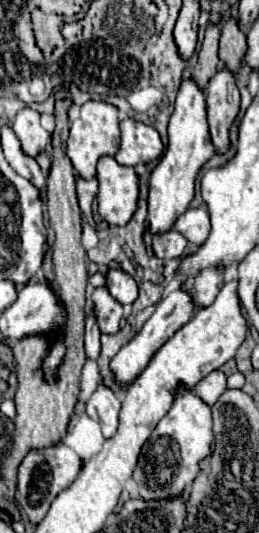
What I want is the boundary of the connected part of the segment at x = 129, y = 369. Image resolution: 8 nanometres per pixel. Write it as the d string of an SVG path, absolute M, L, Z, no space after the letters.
M175 289L173 293L169 293L169 295L157 305L155 313L147 319L147 323L145 323L143 329L135 335L135 339L129 341L129 343L113 357L111 369L115 371L117 379L119 379L121 383L133 381L133 379L145 369L145 365L149 363L149 359L153 357L153 353L155 353L179 327L183 327L193 315L195 315L195 307L191 307L191 299L187 299L187 295L183 295L183 291Z

